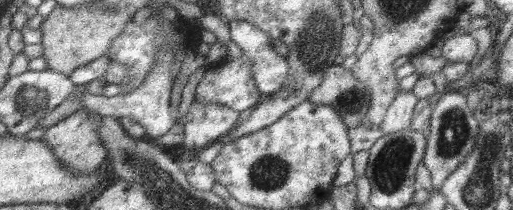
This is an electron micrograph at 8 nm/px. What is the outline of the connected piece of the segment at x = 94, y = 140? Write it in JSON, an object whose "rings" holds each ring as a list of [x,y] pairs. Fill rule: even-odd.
{"rings":[[[81,108],[70,117],[66,117],[64,121],[49,127],[41,139],[52,147],[52,151],[58,155],[62,165],[66,165],[70,171],[78,173],[80,177],[94,175],[98,167],[104,163],[104,159],[108,158],[108,147],[100,139],[100,124],[102,124],[100,118],[102,115]]]}

